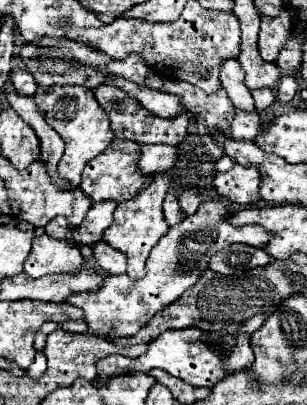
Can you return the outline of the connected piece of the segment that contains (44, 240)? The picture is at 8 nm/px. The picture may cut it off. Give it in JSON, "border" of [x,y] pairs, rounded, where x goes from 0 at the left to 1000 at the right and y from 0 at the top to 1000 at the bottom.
{"border":[[[150,578],[111,588],[104,622],[85,637],[78,672],[104,686],[130,686],[150,677],[254,677],[274,637],[254,607],[202,593],[169,593]]]}

